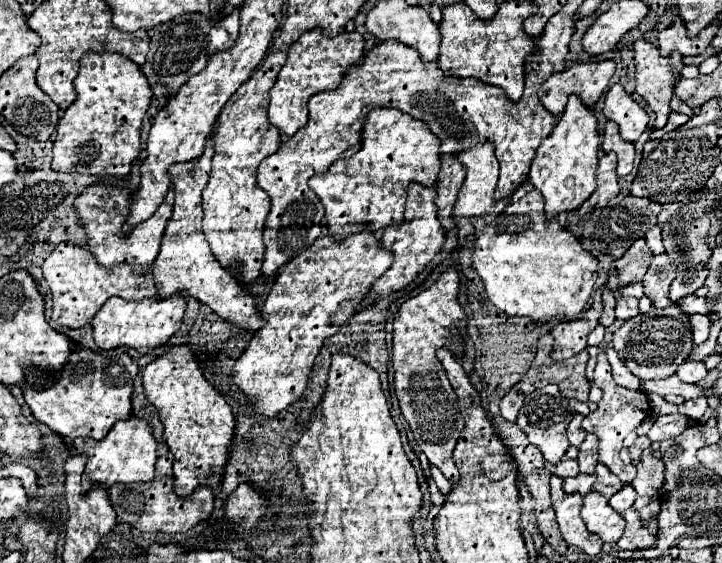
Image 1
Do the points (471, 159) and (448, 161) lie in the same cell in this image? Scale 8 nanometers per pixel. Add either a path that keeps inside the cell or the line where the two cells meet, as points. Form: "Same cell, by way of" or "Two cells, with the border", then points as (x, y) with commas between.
Two cells, with the border (452, 216), (459, 188), (461, 188), (466, 176), (464, 166), (459, 162), (459, 159), (456, 159), (456, 155)

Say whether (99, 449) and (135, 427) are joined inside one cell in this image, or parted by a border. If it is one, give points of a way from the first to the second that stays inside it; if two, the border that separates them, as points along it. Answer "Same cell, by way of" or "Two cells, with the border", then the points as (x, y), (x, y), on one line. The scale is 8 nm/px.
Same cell, by way of (109, 454)

